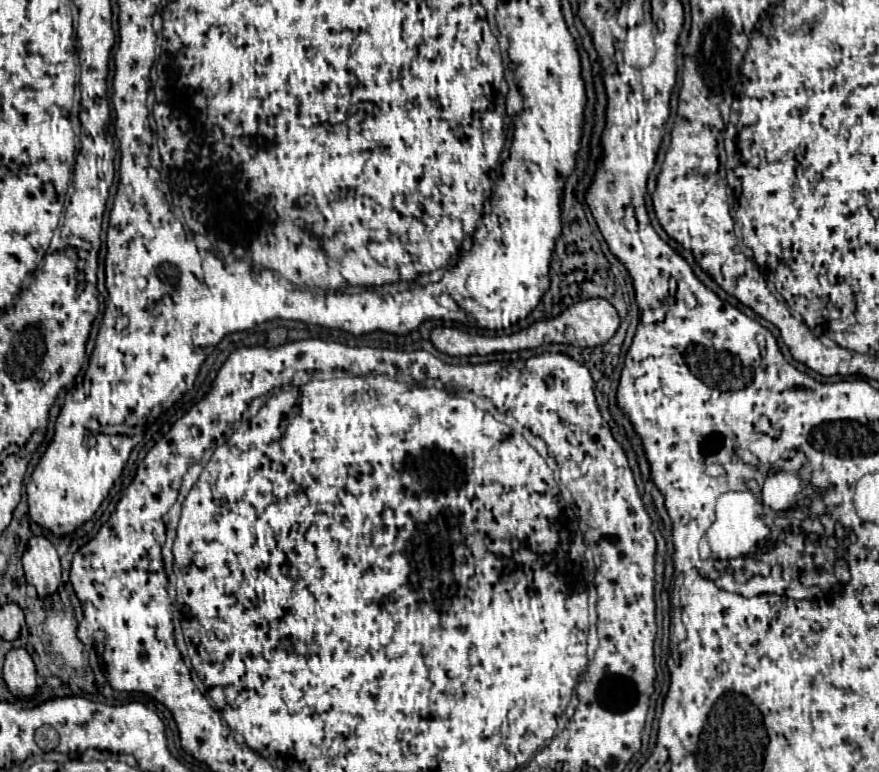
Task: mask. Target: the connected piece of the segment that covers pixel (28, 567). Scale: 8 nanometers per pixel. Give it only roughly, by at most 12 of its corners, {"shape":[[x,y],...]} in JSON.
{"shape":[[33,535],[23,553],[27,583],[39,597],[61,583],[57,549]]}

